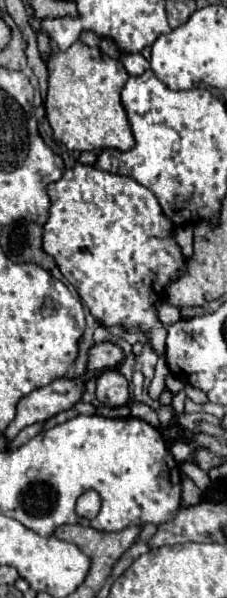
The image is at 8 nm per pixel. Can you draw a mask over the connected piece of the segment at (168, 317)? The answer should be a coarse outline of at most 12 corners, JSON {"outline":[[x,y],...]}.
{"outline":[[157,301],[157,317],[163,325],[181,319],[179,309]]}

